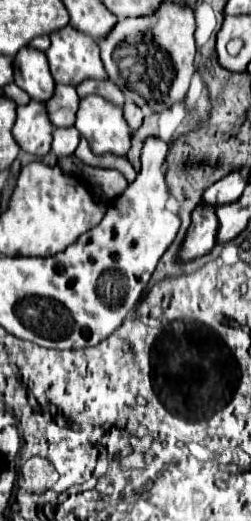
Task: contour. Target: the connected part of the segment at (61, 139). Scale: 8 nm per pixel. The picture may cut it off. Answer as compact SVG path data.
M60 128L54 130L54 142L52 142L52 152L56 156L64 156L64 154L74 154L76 146L78 146L78 130L76 128Z

